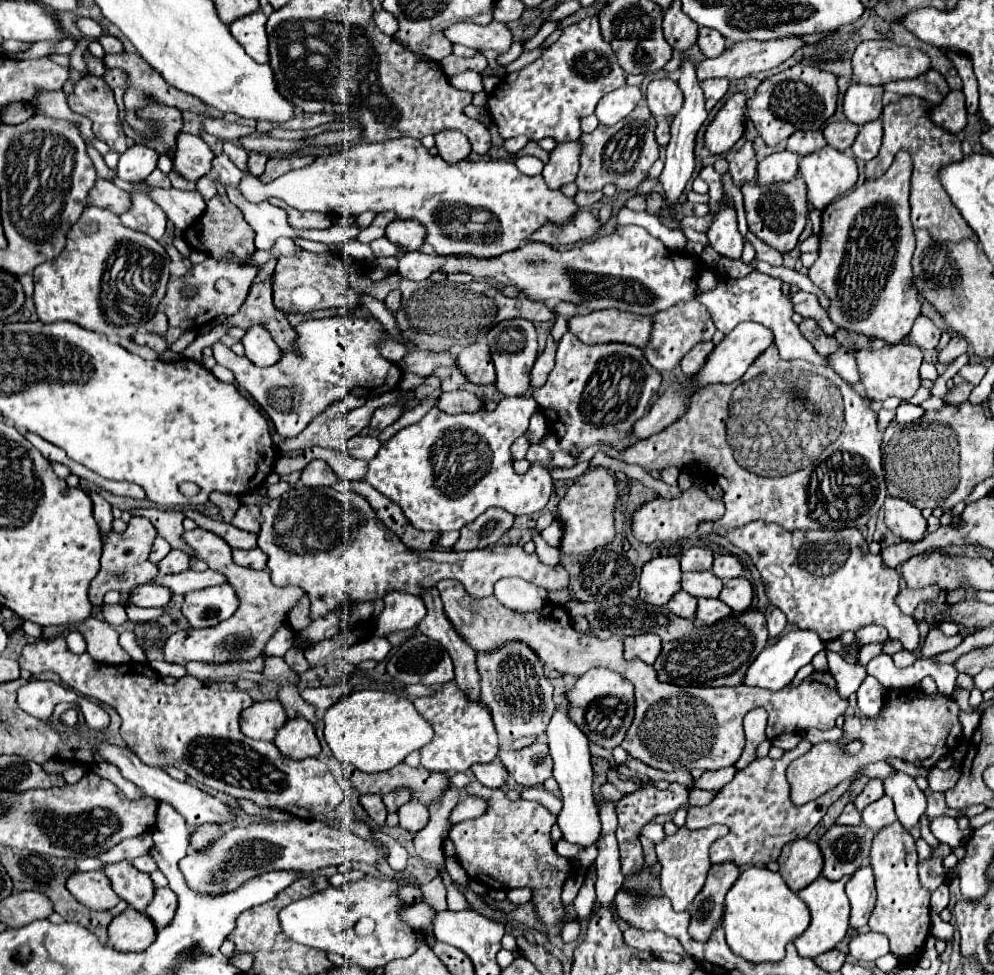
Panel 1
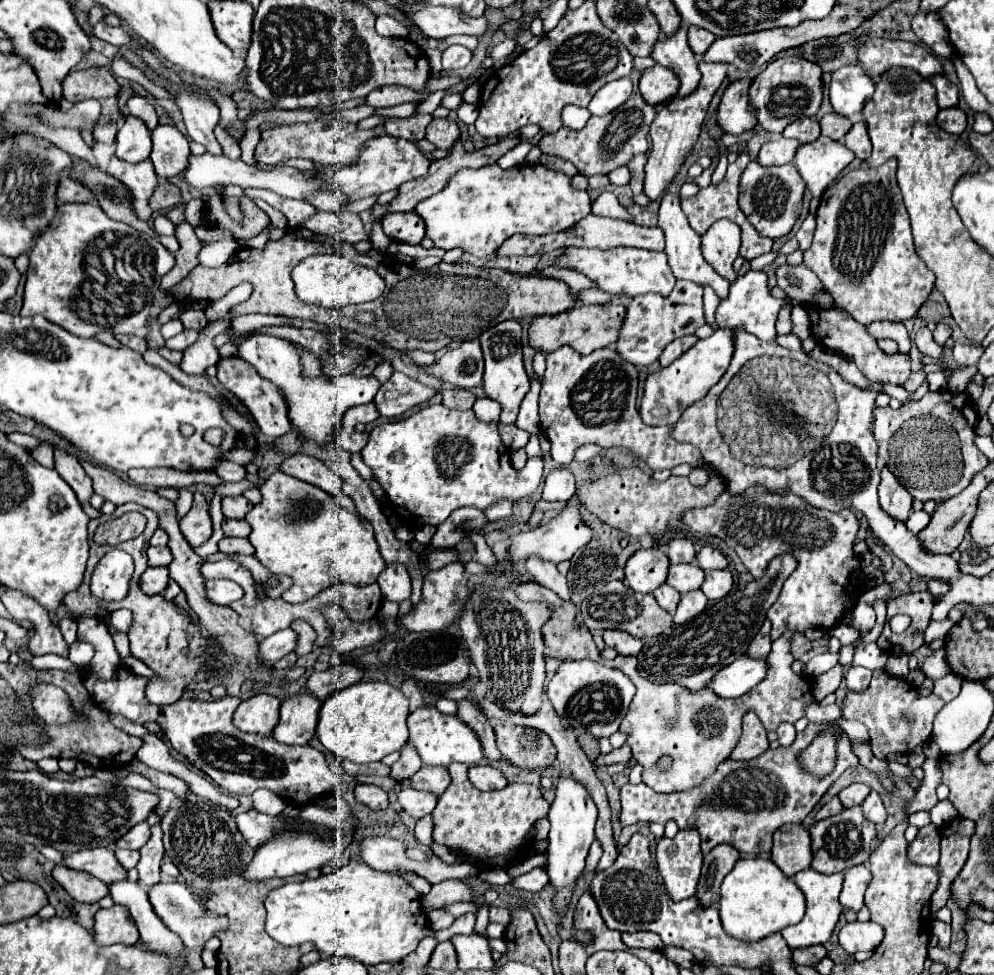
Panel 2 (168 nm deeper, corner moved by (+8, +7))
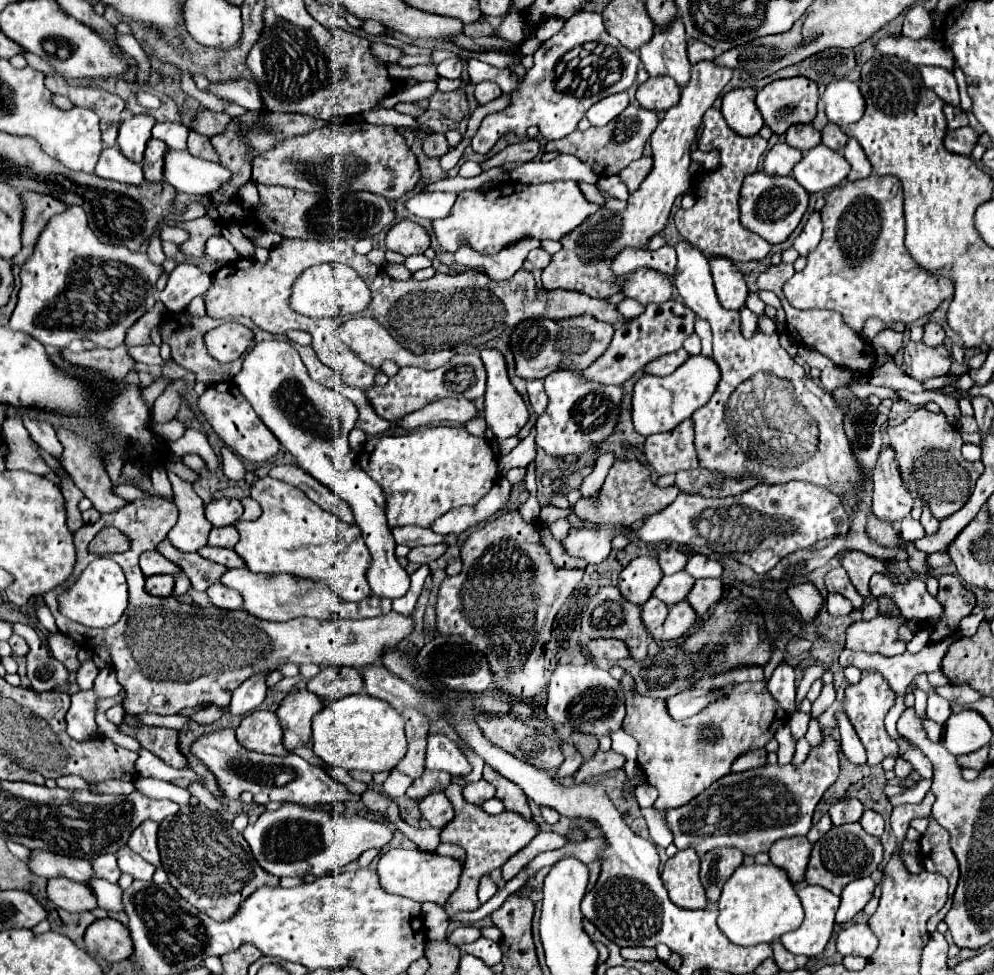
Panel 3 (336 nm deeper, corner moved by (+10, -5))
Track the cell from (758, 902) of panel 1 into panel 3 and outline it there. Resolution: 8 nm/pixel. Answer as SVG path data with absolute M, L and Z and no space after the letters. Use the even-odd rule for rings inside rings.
M773 864L739 866L723 886L719 898L719 928L739 946L755 946L761 942L775 942L785 932L793 932L803 922L803 906L795 894L787 874Z

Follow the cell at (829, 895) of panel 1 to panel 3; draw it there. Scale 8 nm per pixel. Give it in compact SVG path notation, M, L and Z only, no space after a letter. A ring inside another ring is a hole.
M811 884L797 890L797 896L801 898L805 920L797 930L781 936L781 944L795 954L817 956L825 950L831 938L833 918L839 908L839 896Z

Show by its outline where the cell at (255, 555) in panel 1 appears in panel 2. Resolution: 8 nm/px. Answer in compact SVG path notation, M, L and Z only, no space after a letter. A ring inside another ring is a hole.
M221 538L219 540L219 552L223 554L253 554L253 548L247 538Z

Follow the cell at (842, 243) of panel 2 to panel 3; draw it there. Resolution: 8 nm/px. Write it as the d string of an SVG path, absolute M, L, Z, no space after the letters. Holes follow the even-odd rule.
M871 174L869 178L863 178L863 180L855 180L855 182L847 182L843 186L837 186L833 188L831 192L825 194L825 206L821 210L821 222L823 222L823 238L819 242L819 246L815 248L813 254L809 254L807 258L807 266L797 272L791 280L787 280L783 286L783 292L785 298L789 300L789 304L797 310L811 310L811 308L827 308L827 310L837 310L843 314L843 320L847 322L849 328L853 328L855 332L863 332L863 326L869 318L879 318L883 324L895 324L895 322L903 322L903 324L911 324L915 322L917 318L921 316L927 316L931 314L943 300L949 300L953 296L953 282L949 278L935 278L935 276L929 276L923 268L919 268L915 264L915 260L909 256L905 244L903 244L903 238L905 238L905 218L903 218L903 188L901 188L901 182L899 178L895 176L877 176L877 174Z

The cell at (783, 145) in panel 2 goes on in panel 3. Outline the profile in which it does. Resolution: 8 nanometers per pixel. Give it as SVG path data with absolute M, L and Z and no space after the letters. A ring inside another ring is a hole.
M777 144L773 146L765 160L763 160L763 172L769 176L787 176L791 174L793 166L801 160L801 152L787 146L787 144Z

